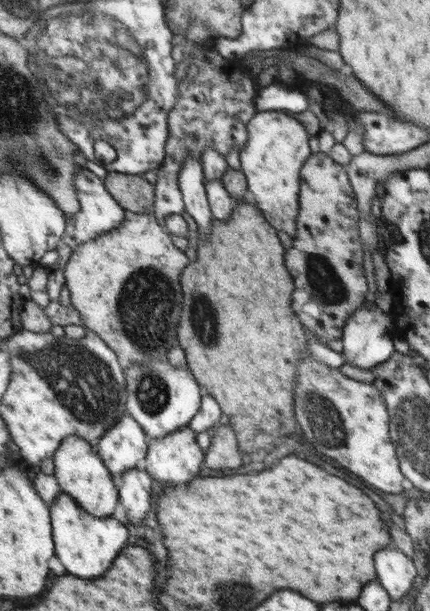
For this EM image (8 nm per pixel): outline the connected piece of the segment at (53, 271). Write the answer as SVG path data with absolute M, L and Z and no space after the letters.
M80 168L78 175L75 177L75 186L78 189L80 200L80 211L75 213L75 216L67 218L67 233L60 241L59 247L55 250L59 255L59 260L51 267L49 267L49 288L48 295L50 295L51 302L56 302L62 295L62 289L67 286L67 279L65 278L66 267L72 259L74 251L92 241L96 238L102 238L110 233L113 229L119 228L124 221L127 221L127 211L116 200L115 197L107 190L105 180L94 175L88 169Z

